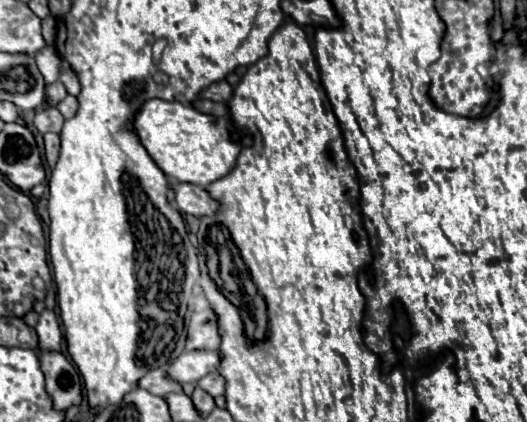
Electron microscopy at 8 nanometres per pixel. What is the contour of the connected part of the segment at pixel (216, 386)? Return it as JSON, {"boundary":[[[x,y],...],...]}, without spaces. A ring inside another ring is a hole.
{"boundary":[[[212,372],[212,374],[206,374],[204,378],[200,378],[196,382],[196,386],[202,388],[204,392],[208,392],[212,398],[216,398],[216,396],[222,396],[224,394],[226,382],[224,382],[224,378],[218,372]]]}

